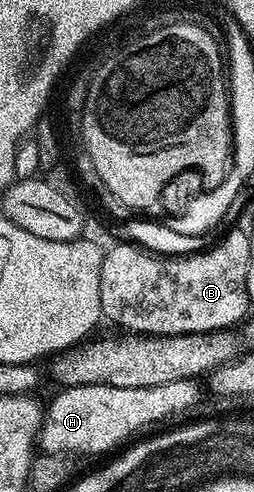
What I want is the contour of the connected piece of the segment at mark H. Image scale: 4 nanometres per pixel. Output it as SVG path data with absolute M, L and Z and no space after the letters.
M183 379L182 381L169 381L167 385L154 385L146 389L118 389L114 385L78 385L77 387L66 387L57 390L52 404L47 404L44 412L44 423L40 426L38 436L38 447L41 452L50 455L104 455L107 451L115 452L119 443L127 444L133 437L139 436L143 427L151 423L160 423L163 419L172 419L191 407L200 403L201 384L194 379Z

